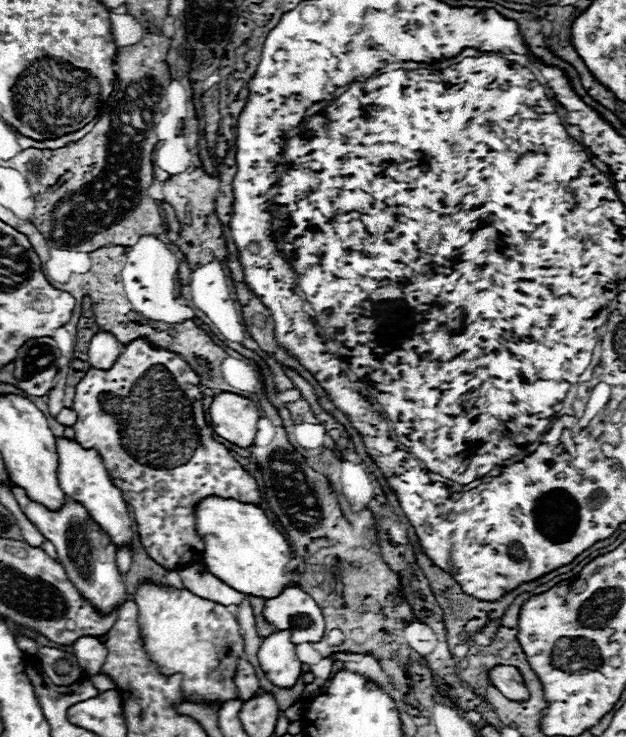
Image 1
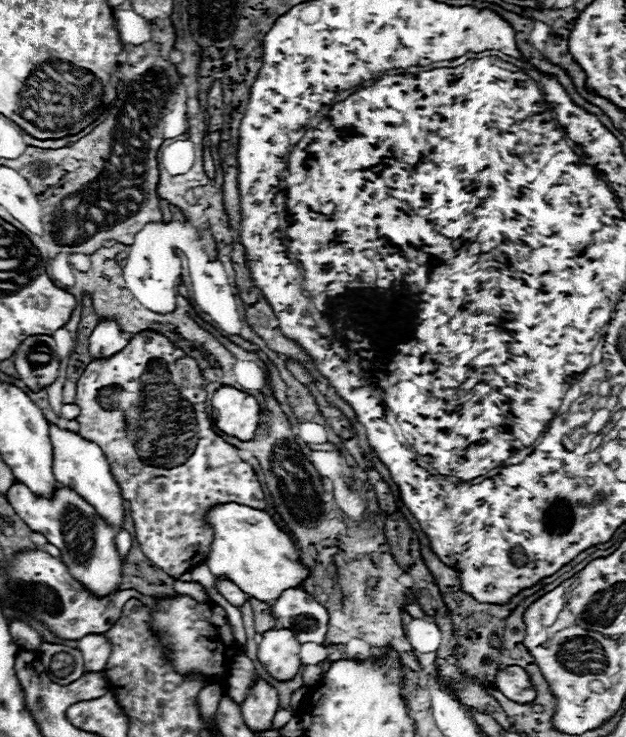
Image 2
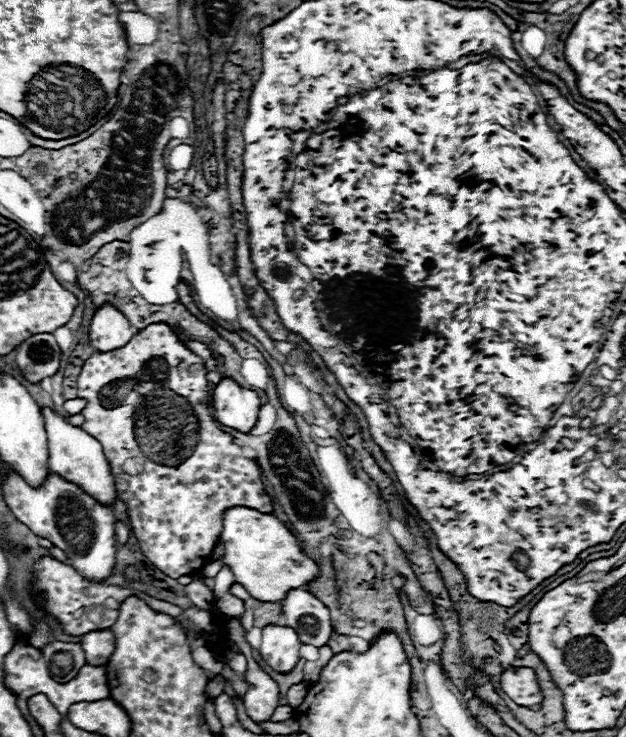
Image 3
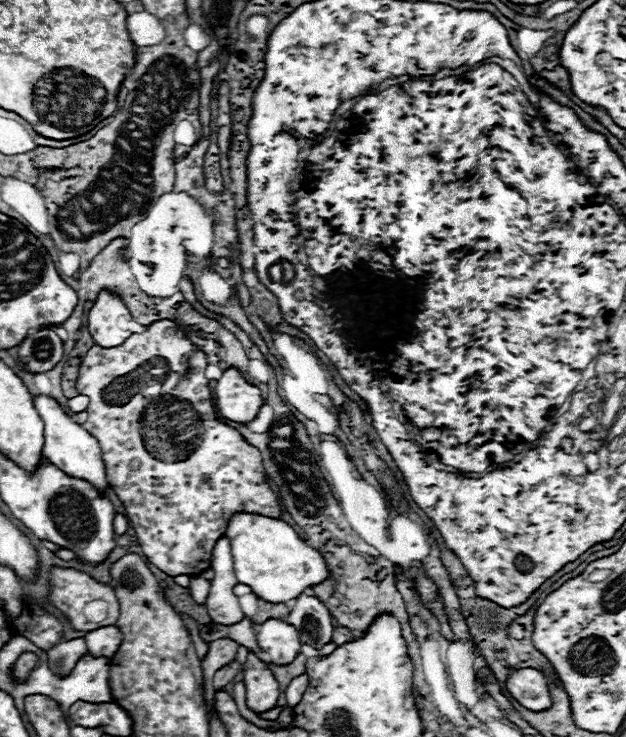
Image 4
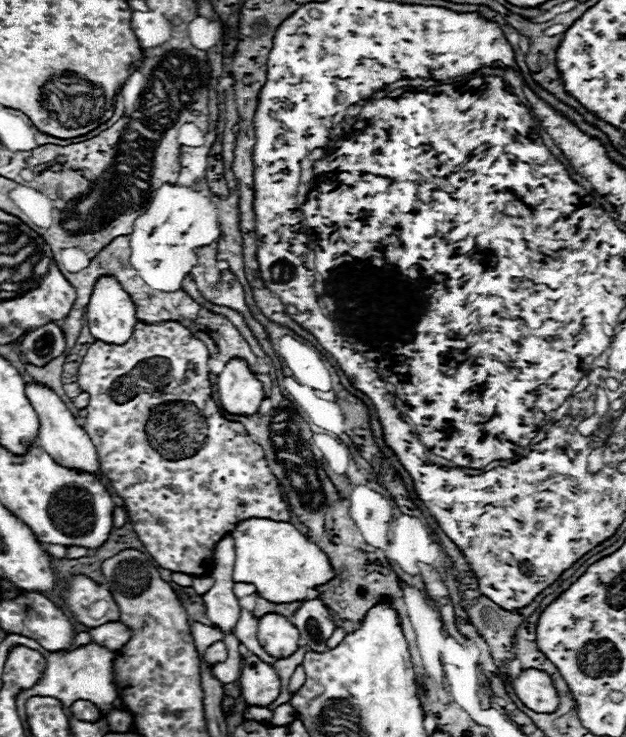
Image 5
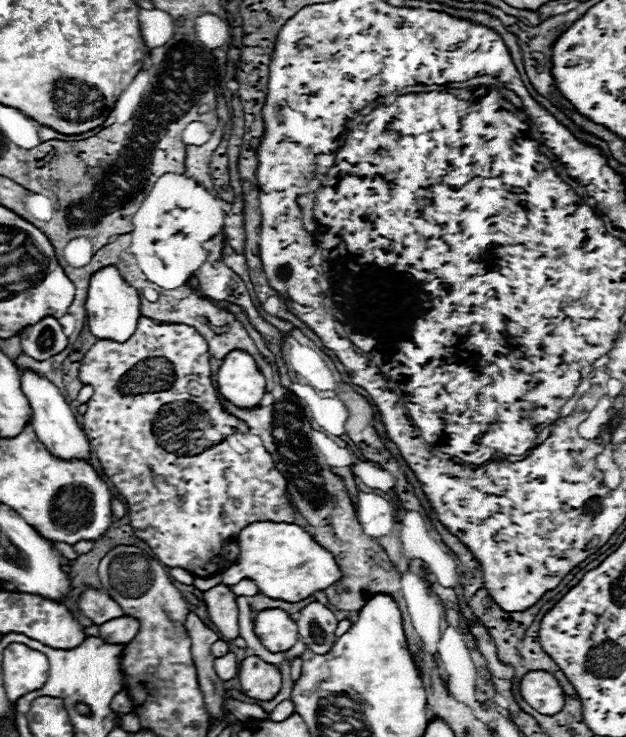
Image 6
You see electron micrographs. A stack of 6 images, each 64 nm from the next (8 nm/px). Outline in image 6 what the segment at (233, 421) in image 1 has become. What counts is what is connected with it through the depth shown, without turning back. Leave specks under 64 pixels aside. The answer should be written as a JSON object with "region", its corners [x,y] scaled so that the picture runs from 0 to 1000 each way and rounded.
{"region":[[[371,475],[351,497],[348,529],[371,548],[399,554],[415,548],[415,540],[425,532],[425,516],[396,478]]]}

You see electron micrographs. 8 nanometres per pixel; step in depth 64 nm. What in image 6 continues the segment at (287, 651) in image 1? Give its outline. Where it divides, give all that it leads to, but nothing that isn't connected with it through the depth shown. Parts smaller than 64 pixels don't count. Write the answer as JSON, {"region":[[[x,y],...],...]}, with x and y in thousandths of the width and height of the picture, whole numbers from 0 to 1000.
{"region":[[[425,825],[409,830],[406,858],[431,885],[454,885],[476,868],[473,844],[447,825]]]}

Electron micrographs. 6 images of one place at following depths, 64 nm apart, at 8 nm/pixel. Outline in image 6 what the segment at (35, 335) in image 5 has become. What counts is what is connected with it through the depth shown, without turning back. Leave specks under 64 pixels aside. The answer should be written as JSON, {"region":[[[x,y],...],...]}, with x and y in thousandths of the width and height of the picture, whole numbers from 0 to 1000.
{"region":[[[73,429],[70,434],[42,442],[32,450],[32,464],[38,480],[58,488],[73,488],[105,472],[109,456],[99,450],[99,442],[86,429]]]}

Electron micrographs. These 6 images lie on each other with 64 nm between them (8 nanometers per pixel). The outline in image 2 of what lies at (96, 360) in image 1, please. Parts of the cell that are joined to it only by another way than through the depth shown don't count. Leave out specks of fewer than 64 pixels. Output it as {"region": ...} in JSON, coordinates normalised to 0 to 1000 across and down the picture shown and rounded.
{"region":[[[160,434],[144,453],[144,480],[150,486],[173,486],[204,467],[204,456],[192,448],[185,434]]]}

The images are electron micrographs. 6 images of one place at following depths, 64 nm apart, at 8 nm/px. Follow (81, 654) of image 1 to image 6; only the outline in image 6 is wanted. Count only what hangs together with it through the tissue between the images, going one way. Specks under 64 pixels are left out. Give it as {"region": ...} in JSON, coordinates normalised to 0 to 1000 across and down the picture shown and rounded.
{"region":[[[192,836],[160,849],[163,866],[179,874],[204,874],[224,855],[224,844],[211,836]]]}

